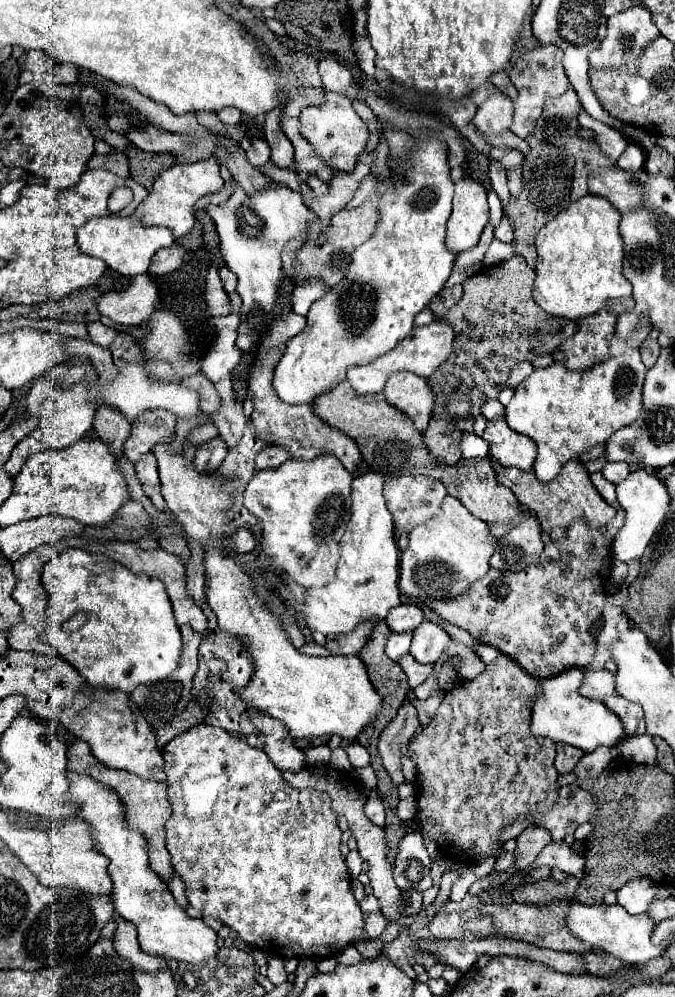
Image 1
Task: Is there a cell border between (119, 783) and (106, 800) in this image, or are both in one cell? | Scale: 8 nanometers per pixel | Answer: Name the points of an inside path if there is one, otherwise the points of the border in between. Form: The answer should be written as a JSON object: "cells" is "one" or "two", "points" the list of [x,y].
{"cells":"two","points":[[92,779],[105,785],[120,798],[120,801],[123,803],[126,825],[134,831],[139,831],[144,836],[145,844],[148,846],[150,867]]}

